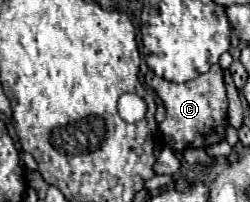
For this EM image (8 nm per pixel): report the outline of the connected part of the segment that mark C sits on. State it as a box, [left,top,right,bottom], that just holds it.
[146,65,226,151]

